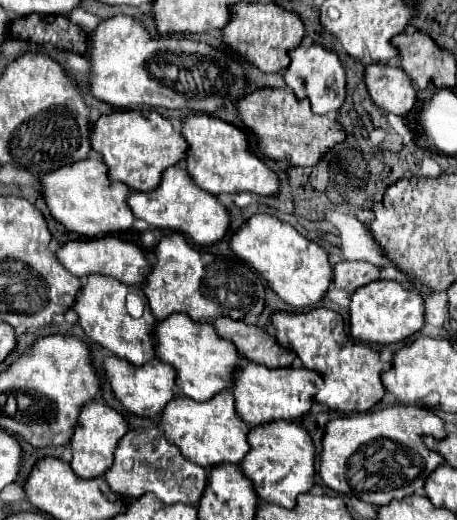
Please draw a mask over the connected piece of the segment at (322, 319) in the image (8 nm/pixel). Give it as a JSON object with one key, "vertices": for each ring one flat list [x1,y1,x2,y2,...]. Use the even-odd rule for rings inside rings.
{"vertices":[[317,307,305,313,289,313,289,311,275,311,271,315,271,325,275,329,275,341,297,353,305,369,317,371,321,381,315,385,315,401,329,407,331,411,343,413,363,413,371,409,381,397,385,389,381,385,381,371,389,369,389,363,383,363,379,351,349,339,345,333,345,323,339,313]]}

